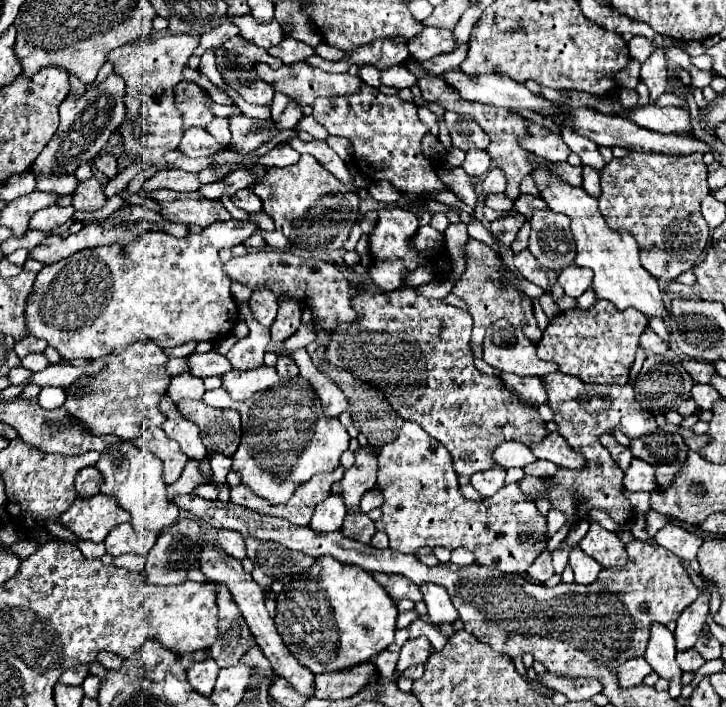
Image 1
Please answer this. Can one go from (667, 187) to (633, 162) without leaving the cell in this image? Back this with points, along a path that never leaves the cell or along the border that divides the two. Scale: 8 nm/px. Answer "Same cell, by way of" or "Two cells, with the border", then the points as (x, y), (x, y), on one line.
Same cell, by way of (650, 175)

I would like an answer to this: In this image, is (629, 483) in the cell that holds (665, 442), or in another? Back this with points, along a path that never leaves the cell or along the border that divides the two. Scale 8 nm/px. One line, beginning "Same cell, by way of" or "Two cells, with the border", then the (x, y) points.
Two cells, with the border (633, 457), (637, 457), (652, 465), (653, 470), (655, 470), (658, 489)

